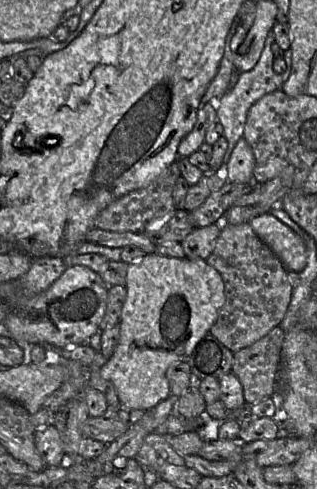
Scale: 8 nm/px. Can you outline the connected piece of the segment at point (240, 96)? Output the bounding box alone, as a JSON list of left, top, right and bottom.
[216,30,292,171]

